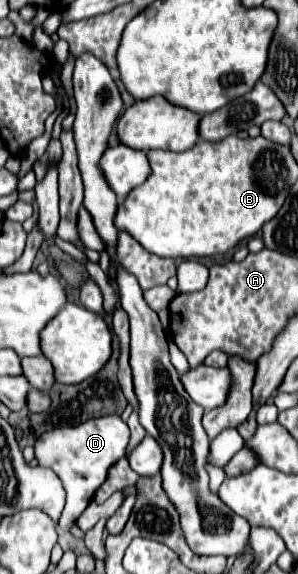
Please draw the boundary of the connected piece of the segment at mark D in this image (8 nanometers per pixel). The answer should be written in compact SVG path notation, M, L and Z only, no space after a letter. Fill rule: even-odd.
M120 415L98 417L98 419L92 419L92 421L74 425L74 427L58 427L58 429L42 433L36 439L34 449L36 449L38 465L50 467L64 481L66 507L58 521L58 525L62 529L70 529L70 525L74 525L74 521L80 517L80 513L94 499L96 489L100 489L100 485L106 481L108 469L120 457L124 457L128 439L130 439L130 429L120 419Z

